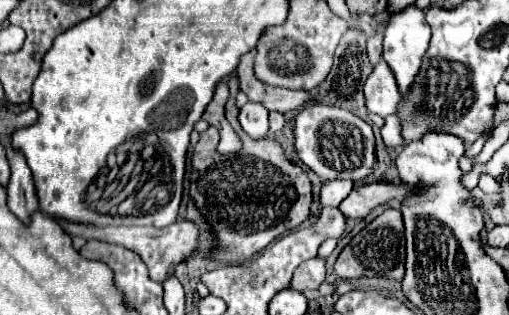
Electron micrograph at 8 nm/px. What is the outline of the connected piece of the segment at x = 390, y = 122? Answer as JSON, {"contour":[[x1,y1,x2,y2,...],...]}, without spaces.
{"contour":[[391,115,385,119,385,127,381,129,381,137,387,147,405,145,405,139,401,137,401,119,397,115]]}

